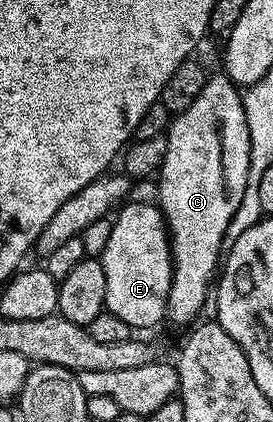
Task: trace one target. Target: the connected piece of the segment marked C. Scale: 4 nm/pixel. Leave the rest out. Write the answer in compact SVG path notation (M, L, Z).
M225 75L211 76L192 105L171 120L165 138L168 143L168 155L164 155L162 168L156 174L156 205L161 216L166 218L166 228L170 235L168 248L170 258L174 260L172 287L166 307L169 320L174 320L178 325L189 326L195 320L193 317L205 307L206 296L209 293L211 296L212 282L219 272L220 258L227 244L226 232L232 223L232 215L236 215L244 199L244 187L248 187L250 132L239 86Z

